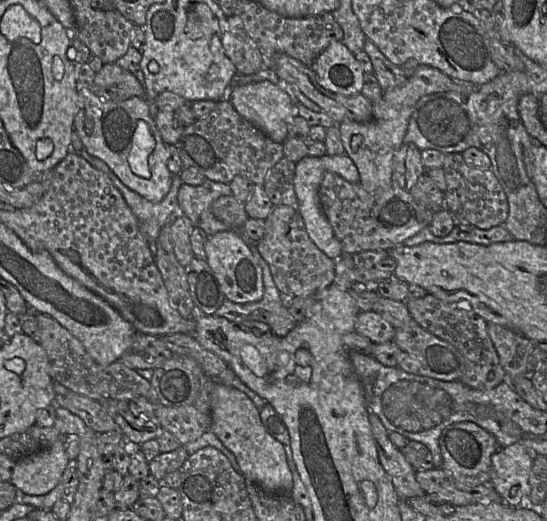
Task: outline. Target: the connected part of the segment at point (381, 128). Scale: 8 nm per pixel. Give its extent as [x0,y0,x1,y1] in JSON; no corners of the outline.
[337,65,464,192]

